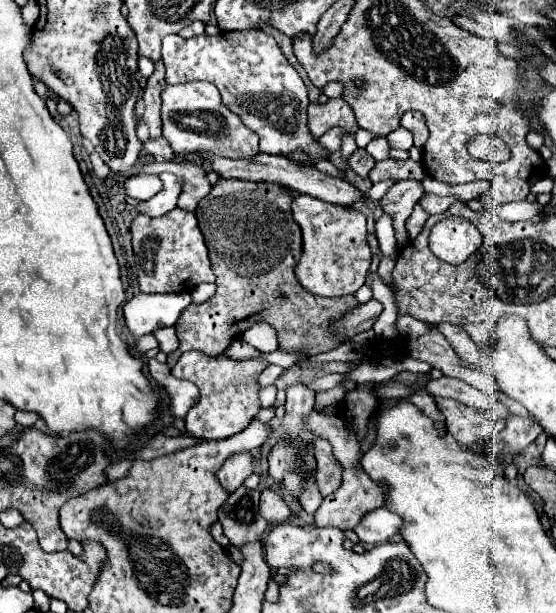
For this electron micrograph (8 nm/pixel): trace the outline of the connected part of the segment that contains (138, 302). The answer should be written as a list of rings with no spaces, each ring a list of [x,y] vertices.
[[[138,293],[124,305],[126,327],[134,337],[156,331],[158,327],[176,325],[180,313],[192,303],[190,293],[180,295],[146,295]]]

